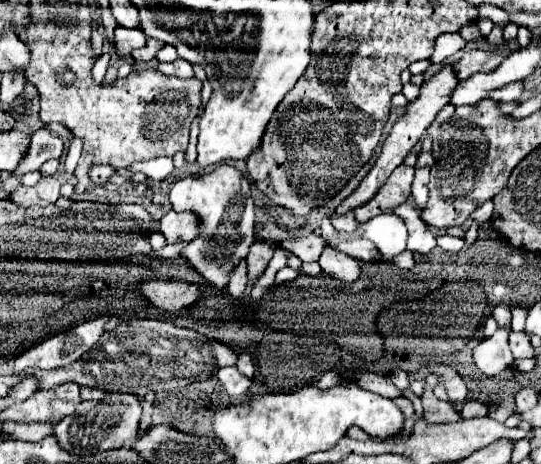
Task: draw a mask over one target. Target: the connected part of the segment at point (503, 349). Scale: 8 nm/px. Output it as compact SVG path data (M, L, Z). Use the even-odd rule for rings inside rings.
M498 329L490 339L484 339L476 347L476 365L486 375L498 375L512 367L514 357L508 347L508 329Z

